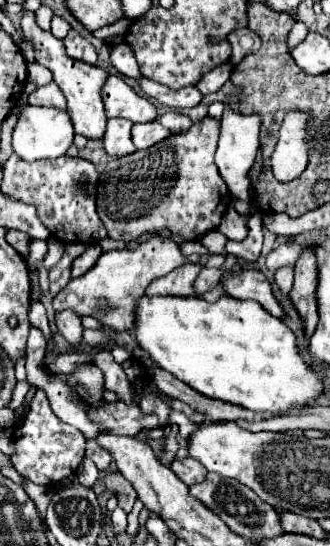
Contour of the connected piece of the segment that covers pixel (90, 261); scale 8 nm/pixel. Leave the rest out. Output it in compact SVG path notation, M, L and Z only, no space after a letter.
M161 237L141 243L135 251L121 249L121 251L105 251L105 253L101 253L99 245L89 245L85 249L85 253L79 255L73 261L71 275L77 277L77 279L71 279L67 283L67 287L61 289L55 295L53 307L55 307L57 313L65 311L69 307L79 317L91 315L97 321L101 321L103 325L117 327L117 331L127 331L127 329L133 327L133 299L141 297L145 293L145 289L147 289L147 285L151 283L153 277L167 275L169 271L173 271L181 263L189 263L189 261L197 263L199 257L181 255L181 251L179 251L179 247L177 247L177 243L173 239L161 239Z

